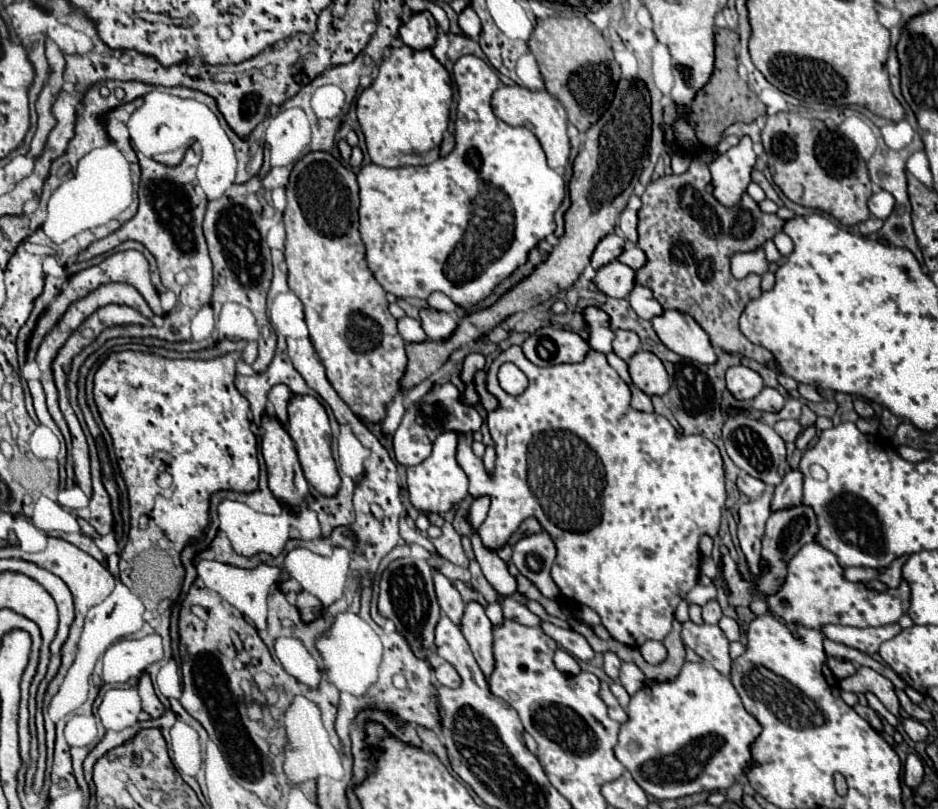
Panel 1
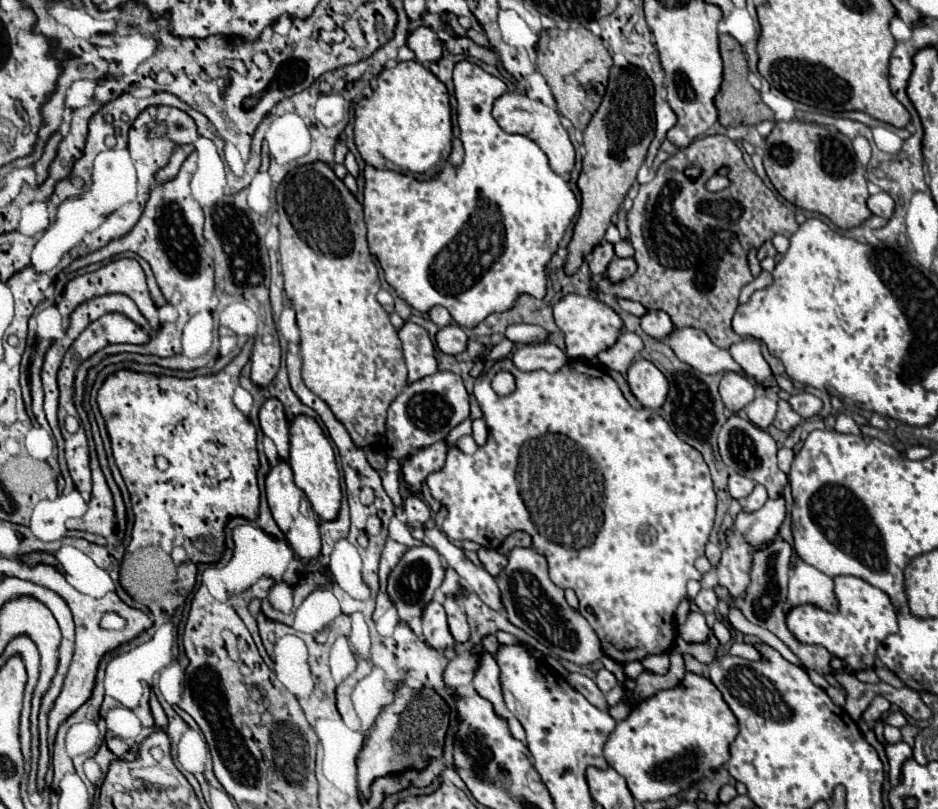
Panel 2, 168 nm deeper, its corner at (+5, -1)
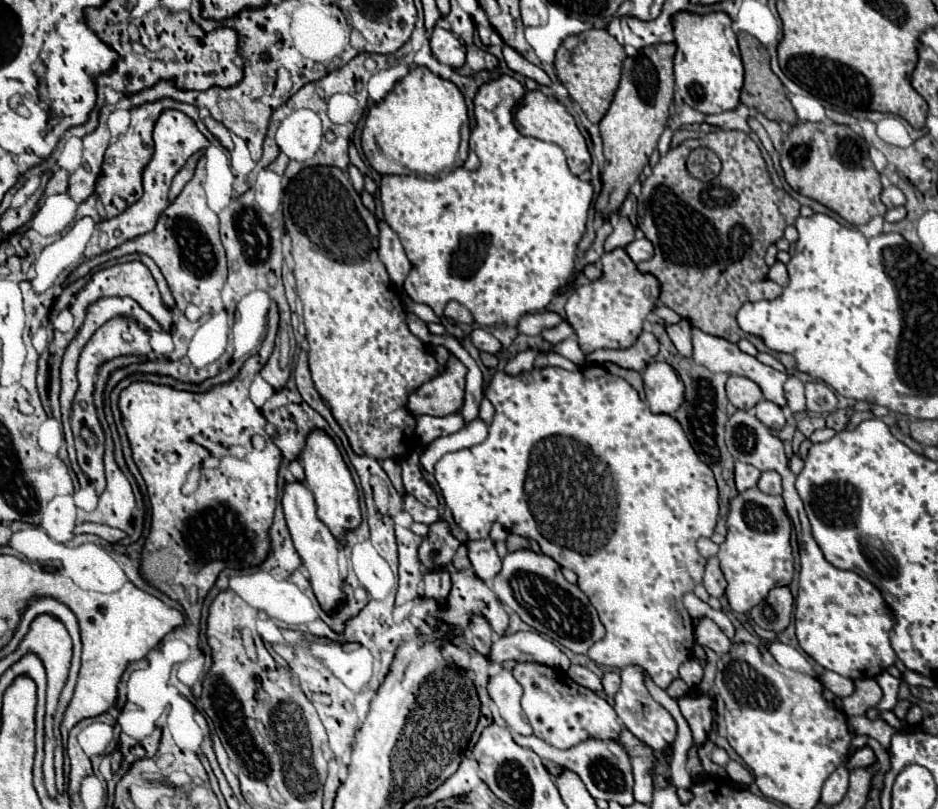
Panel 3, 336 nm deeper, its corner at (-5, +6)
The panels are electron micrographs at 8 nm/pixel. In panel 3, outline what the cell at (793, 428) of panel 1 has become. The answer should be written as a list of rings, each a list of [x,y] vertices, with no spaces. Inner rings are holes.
[[[790,375],[784,383],[784,395],[786,395],[786,409],[790,413],[802,413],[806,411],[806,399],[804,399],[804,383]]]

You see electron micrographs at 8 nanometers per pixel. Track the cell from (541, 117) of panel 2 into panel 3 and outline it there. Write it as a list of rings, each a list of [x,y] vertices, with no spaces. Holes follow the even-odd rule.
[[[526,91],[526,95],[522,97],[522,101],[518,105],[514,119],[520,125],[520,131],[524,135],[536,137],[540,141],[552,141],[552,143],[560,145],[564,155],[566,155],[568,167],[574,175],[580,175],[590,167],[590,153],[588,153],[588,147],[586,147],[586,141],[584,141],[582,133],[578,131],[574,117],[566,111],[566,107],[560,101],[546,97],[542,91]]]

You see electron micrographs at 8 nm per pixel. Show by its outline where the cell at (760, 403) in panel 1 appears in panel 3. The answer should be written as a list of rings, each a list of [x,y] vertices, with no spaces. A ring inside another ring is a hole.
[[[762,399],[756,407],[754,407],[754,413],[756,417],[772,431],[780,431],[786,423],[784,419],[784,413],[782,413],[782,407],[778,407],[776,403],[768,401],[768,399]]]

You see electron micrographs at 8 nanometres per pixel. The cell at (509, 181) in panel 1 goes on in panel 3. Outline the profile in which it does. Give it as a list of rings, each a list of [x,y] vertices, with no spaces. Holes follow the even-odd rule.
[[[500,75],[498,79],[492,79],[488,83],[484,83],[474,97],[474,117],[476,117],[476,127],[470,135],[470,149],[478,155],[480,159],[480,169],[476,171],[468,171],[468,169],[456,169],[444,177],[438,179],[426,179],[426,177],[418,177],[418,175],[382,175],[380,181],[380,203],[382,203],[382,213],[384,213],[384,221],[390,225],[390,229],[400,237],[400,243],[406,251],[406,257],[412,265],[406,281],[404,281],[404,291],[410,295],[412,301],[416,303],[426,303],[428,307],[432,307],[432,311],[442,317],[442,311],[446,307],[448,301],[458,301],[462,303],[474,317],[474,321],[478,325],[506,325],[506,327],[516,327],[518,319],[526,313],[532,311],[542,311],[546,309],[546,305],[556,297],[556,293],[566,287],[572,271],[574,271],[574,257],[576,257],[576,245],[584,233],[586,227],[586,217],[588,217],[588,209],[594,197],[592,185],[586,181],[580,181],[576,175],[570,173],[568,165],[566,165],[566,157],[562,153],[562,149],[554,143],[544,143],[540,139],[534,137],[526,137],[522,135],[514,123],[512,123],[512,107],[516,101],[522,99],[522,95],[526,93],[526,89],[510,75]]]

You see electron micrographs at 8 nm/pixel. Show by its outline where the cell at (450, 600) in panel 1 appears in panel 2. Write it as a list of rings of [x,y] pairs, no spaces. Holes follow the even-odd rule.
[[[446,598],[444,608],[446,608],[446,614],[448,614],[448,626],[450,626],[452,638],[456,642],[462,642],[462,644],[468,642],[470,640],[470,626],[468,626],[464,610],[458,606],[458,602],[454,598]]]

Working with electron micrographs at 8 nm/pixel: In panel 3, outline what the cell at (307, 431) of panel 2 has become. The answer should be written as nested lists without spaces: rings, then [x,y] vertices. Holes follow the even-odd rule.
[[[314,429],[306,439],[306,447],[300,455],[300,461],[302,461],[304,471],[306,471],[304,483],[314,493],[314,499],[318,505],[318,519],[324,521],[336,537],[344,537],[346,529],[358,527],[362,521],[358,491],[356,491],[354,481],[352,481],[350,469],[346,467],[342,453],[336,447],[334,439],[326,431]]]

